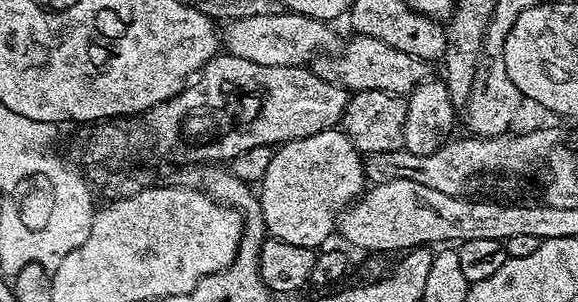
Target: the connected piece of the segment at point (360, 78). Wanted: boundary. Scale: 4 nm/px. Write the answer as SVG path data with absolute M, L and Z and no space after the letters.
M358 34L350 39L338 58L316 59L318 62L315 72L323 80L343 86L350 92L374 90L407 96L426 77L427 66L420 58L413 58L407 52L399 52L399 48L391 48L391 44L383 44L383 40L375 40L371 36Z

